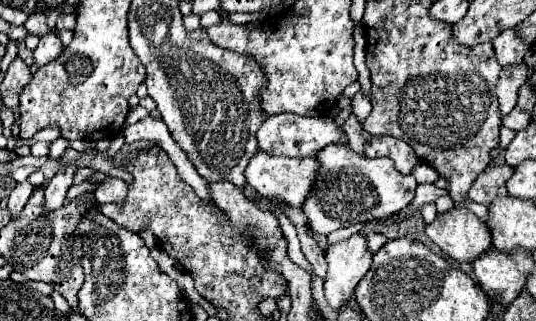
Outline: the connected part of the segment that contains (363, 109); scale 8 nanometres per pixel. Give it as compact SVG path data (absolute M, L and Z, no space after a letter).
M360 91L360 93L356 93L352 97L352 113L358 117L360 123L368 117L368 113L370 113L370 99L364 95L364 91Z

